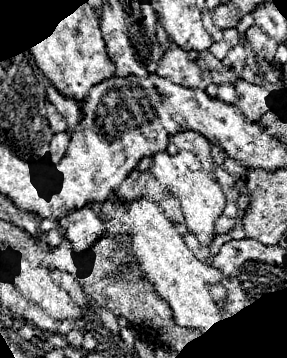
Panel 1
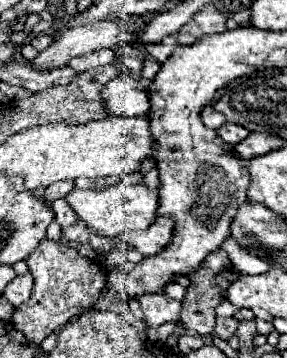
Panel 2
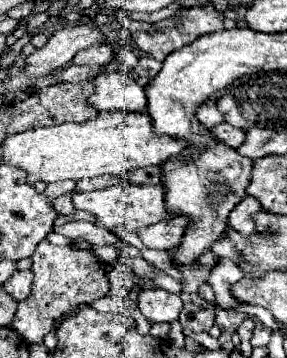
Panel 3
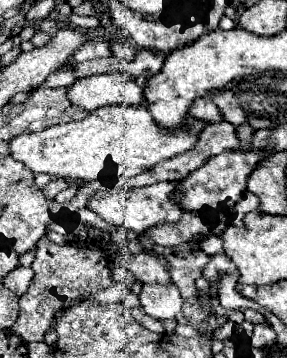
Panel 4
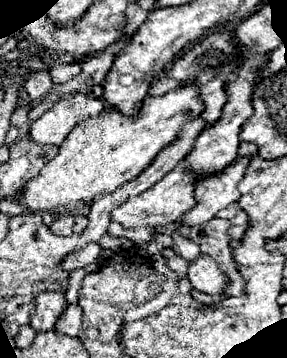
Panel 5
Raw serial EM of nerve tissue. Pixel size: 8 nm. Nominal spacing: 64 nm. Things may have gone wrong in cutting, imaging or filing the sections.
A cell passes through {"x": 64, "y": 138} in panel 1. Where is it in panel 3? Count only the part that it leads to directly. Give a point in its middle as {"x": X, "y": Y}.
{"x": 210, "y": 116}

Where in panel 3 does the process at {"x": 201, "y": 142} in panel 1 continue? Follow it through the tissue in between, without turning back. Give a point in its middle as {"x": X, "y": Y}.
{"x": 164, "y": 236}

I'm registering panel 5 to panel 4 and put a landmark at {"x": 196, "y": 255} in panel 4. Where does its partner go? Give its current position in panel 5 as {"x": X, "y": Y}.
{"x": 224, "y": 225}

